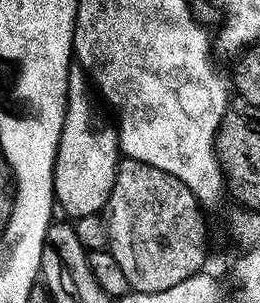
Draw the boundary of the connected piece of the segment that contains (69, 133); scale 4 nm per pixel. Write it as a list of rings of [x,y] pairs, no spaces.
[[[78,68],[68,70],[67,111],[55,157],[55,201],[58,209],[63,209],[68,214],[64,215],[71,220],[99,214],[106,207],[115,171],[121,161],[116,127],[106,126],[99,119],[87,90],[89,91],[89,82],[83,71]]]

